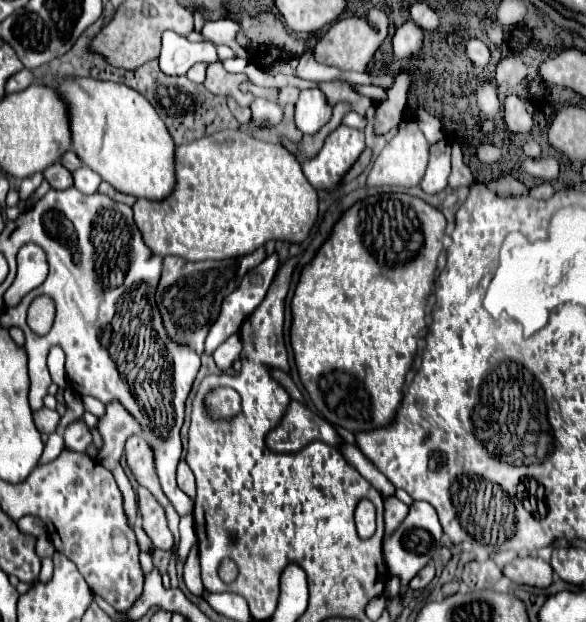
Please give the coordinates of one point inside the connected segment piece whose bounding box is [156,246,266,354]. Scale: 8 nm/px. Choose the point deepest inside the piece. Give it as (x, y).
(190, 294)

